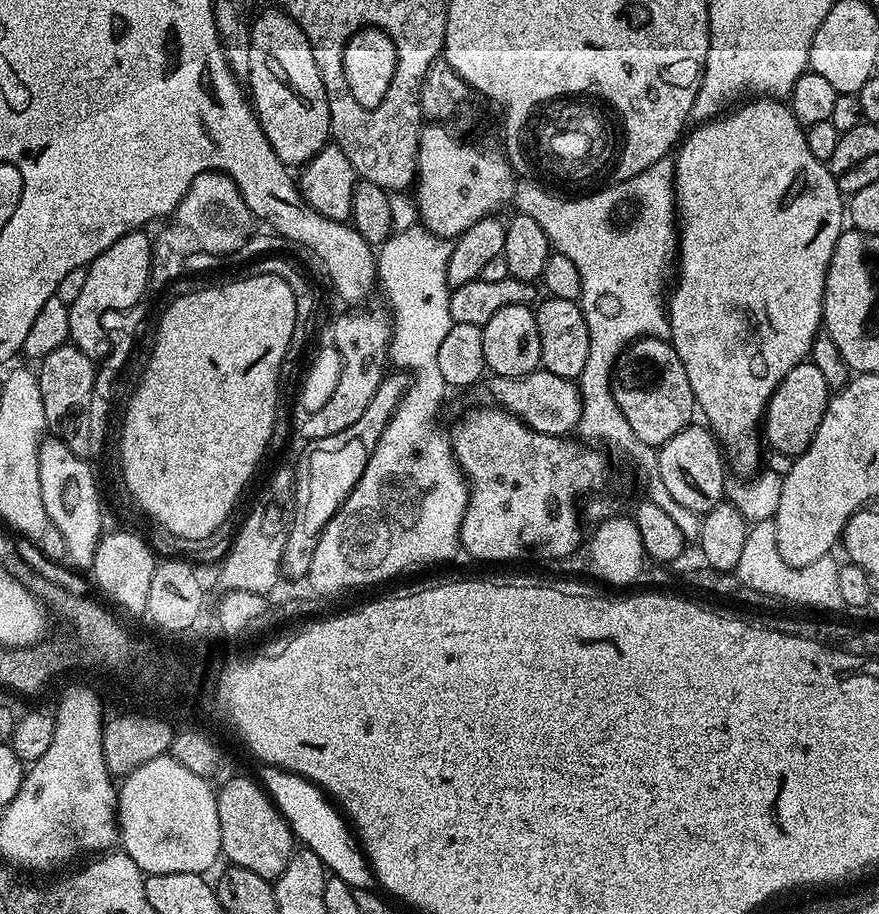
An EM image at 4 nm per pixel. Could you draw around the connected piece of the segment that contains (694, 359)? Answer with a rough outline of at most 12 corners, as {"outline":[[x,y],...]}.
{"outline":[[783,99],[675,153],[670,343],[727,467],[809,359],[846,200]]}

